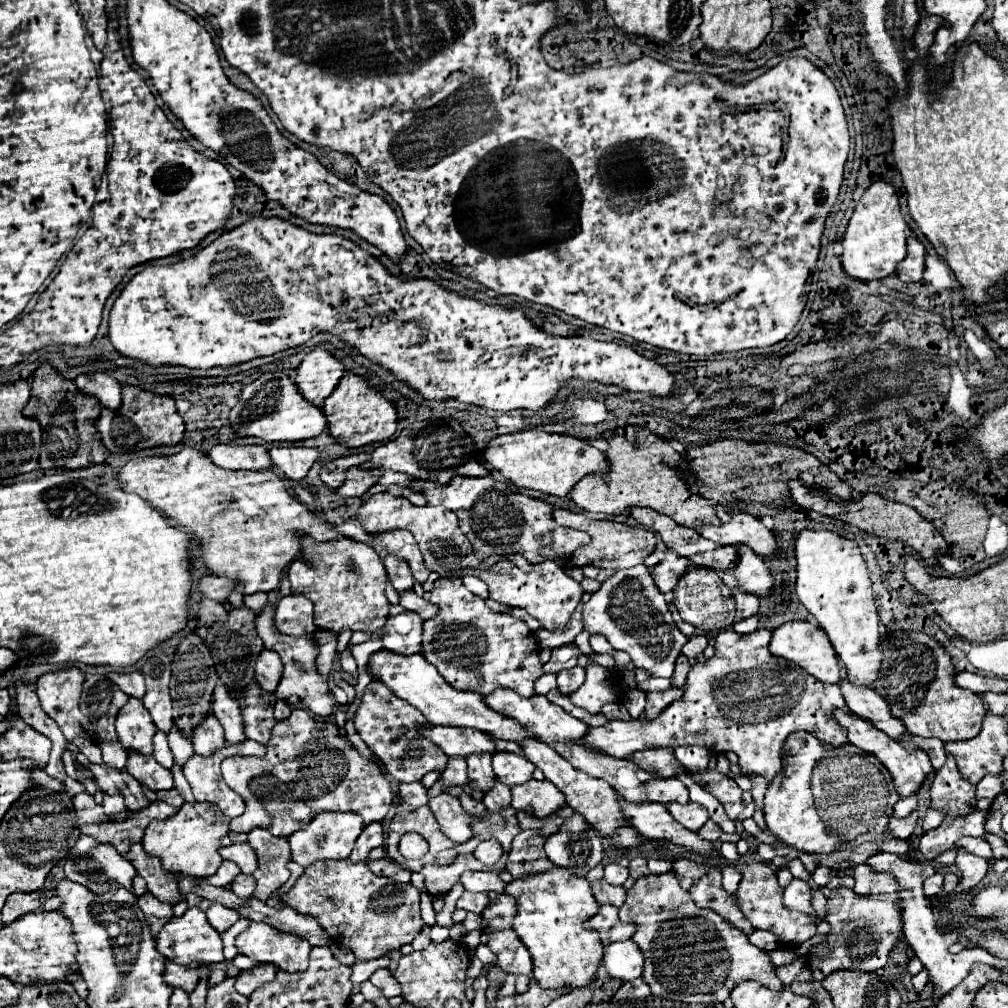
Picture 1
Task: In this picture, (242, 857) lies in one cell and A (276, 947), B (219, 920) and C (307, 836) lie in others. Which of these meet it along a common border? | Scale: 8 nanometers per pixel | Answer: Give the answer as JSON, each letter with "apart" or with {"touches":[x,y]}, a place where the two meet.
{"A":"apart","B":"apart","C":"apart"}

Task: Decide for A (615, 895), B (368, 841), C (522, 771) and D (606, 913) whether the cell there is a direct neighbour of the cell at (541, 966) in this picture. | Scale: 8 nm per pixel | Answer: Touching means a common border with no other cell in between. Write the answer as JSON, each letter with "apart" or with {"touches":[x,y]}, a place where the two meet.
{"A":{"touches":[593,895]},"B":"apart","C":"apart","D":{"touches":[592,929]}}

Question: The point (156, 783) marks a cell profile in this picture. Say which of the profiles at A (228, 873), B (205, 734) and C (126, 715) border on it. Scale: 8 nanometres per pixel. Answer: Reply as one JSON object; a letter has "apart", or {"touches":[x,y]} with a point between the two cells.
{"A":"apart","B":"apart","C":{"touches":[140,753]}}

